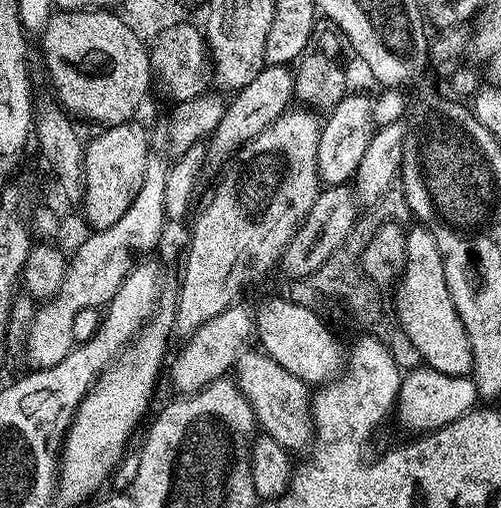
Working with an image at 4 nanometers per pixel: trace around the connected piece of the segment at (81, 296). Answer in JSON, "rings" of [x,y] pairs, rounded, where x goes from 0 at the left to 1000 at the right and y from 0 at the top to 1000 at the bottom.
{"rings":[[[311,305],[297,307],[291,321],[291,346],[283,350],[283,370],[267,384],[267,400],[236,439],[222,447],[178,457],[176,469],[142,500],[132,549],[124,549],[124,565],[108,579],[102,593],[86,594],[68,618],[68,636],[60,636],[60,659],[52,705],[64,726],[108,722],[108,715],[124,715],[132,699],[154,681],[148,667],[148,620],[170,604],[200,608],[228,589],[236,565],[259,541],[265,522],[285,508],[319,474],[331,441],[331,344],[337,319]]]}

